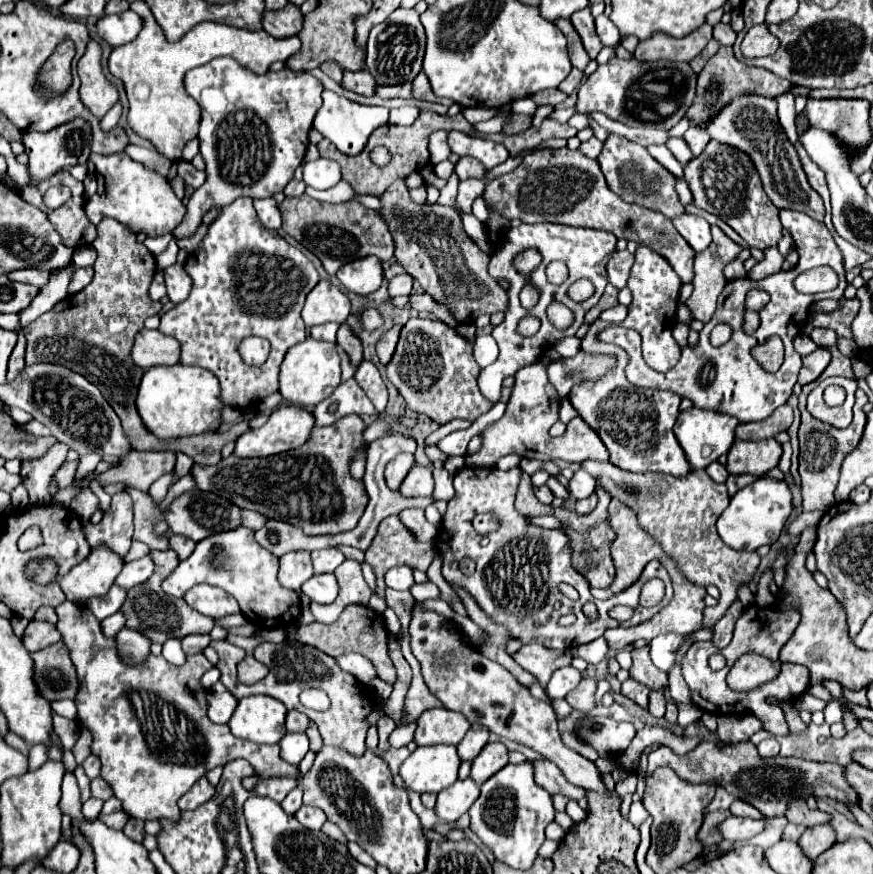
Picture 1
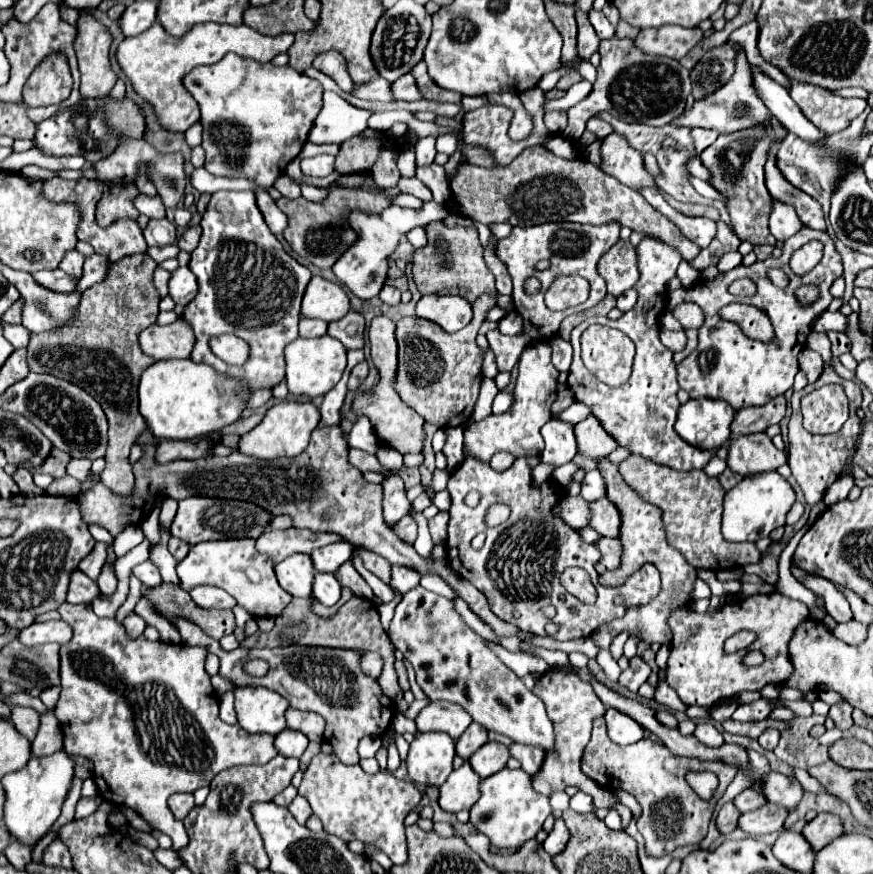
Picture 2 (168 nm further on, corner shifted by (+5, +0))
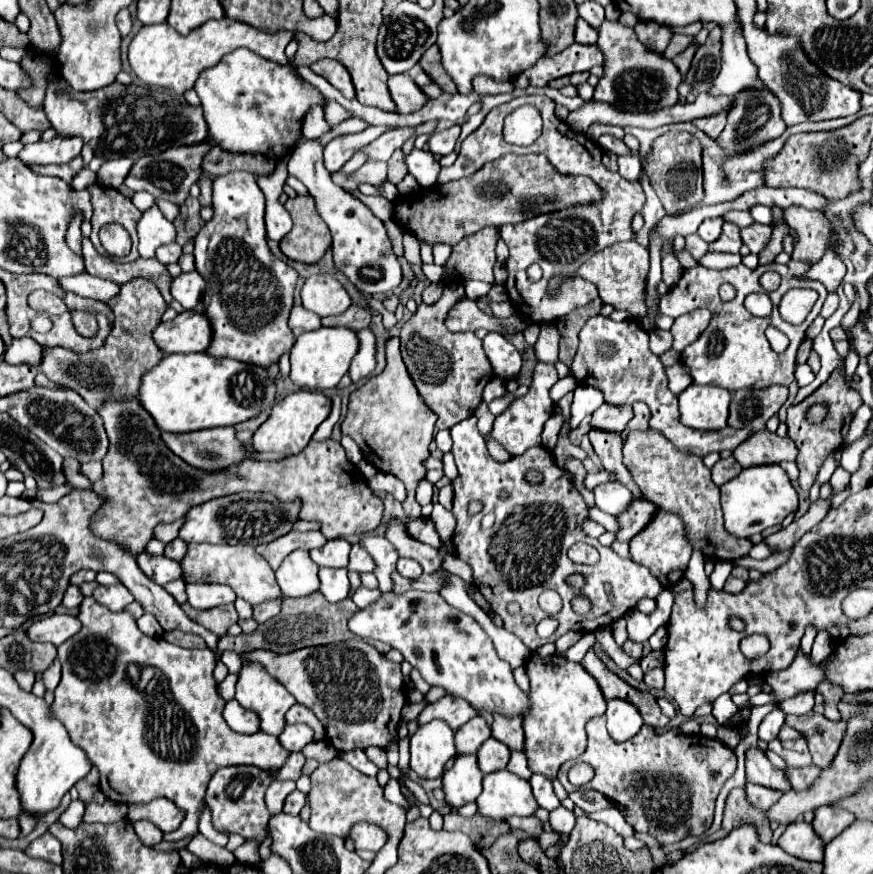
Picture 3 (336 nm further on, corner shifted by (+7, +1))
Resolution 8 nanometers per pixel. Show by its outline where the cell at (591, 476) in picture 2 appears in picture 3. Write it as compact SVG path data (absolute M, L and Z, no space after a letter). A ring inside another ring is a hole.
M610 482L610 484L602 484L594 488L594 496L596 496L596 506L602 512L612 516L626 512L632 502L632 492L620 482Z

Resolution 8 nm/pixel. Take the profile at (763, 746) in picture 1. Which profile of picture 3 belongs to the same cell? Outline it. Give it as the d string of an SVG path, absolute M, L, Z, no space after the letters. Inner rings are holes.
M780 708L772 710L772 712L762 720L762 724L760 724L760 732L758 732L760 740L764 740L764 742L774 740L774 738L778 736L782 724L784 724L784 718L786 718L786 714L784 714Z

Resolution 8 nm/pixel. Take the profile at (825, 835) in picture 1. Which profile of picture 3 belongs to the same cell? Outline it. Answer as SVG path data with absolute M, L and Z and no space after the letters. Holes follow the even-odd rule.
M822 806L816 810L814 816L814 830L818 832L818 836L828 844L830 840L834 840L846 826L850 826L856 820L854 814L850 814L848 810L842 808L834 808L834 806Z

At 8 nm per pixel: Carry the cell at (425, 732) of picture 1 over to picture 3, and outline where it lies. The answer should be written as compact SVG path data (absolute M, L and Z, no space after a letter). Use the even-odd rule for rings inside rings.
M444 696L444 698L428 704L422 710L422 714L418 716L418 722L424 724L434 718L440 718L440 720L448 722L448 726L452 726L452 730L458 730L462 724L466 724L474 716L478 716L478 712L466 700L456 698L456 696Z

